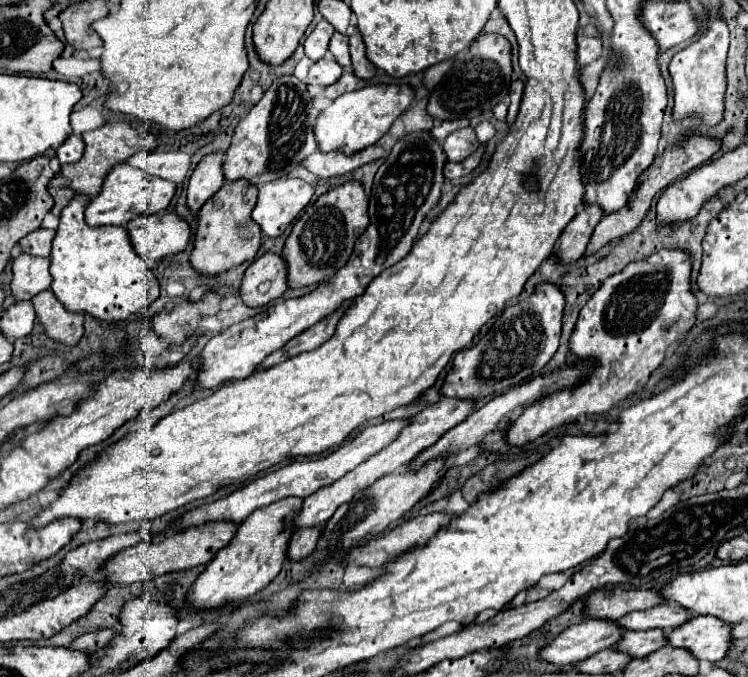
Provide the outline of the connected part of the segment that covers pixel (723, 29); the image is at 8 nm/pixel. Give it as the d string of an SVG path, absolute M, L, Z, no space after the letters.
M712 10L708 30L688 48L680 50L670 62L670 76L674 82L674 120L682 120L690 114L700 114L706 126L714 126L722 120L724 90L726 90L726 52L728 52L728 26L718 18L718 10Z

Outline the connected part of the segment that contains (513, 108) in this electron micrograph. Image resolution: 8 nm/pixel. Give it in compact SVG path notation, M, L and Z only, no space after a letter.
M516 80L516 82L510 84L510 110L508 110L508 116L506 116L508 126L512 126L514 120L516 120L518 106L520 106L520 100L522 100L522 88L524 88L522 80Z

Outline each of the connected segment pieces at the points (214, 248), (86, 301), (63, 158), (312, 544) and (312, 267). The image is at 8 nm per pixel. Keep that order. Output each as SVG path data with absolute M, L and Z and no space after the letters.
M226 182L218 194L200 210L198 230L194 238L194 250L190 254L190 266L204 276L218 276L226 270L254 260L260 248L260 226L250 218L256 204L258 188L248 182Z
M76 196L60 214L60 226L50 252L50 288L70 312L90 314L104 322L126 320L134 312L148 308L160 296L158 280L144 260L136 258L126 228L90 228L84 222L84 208L88 202L88 196Z
M70 134L64 144L58 146L56 150L56 156L60 160L60 164L70 164L70 162L76 162L84 152L84 142L82 138L78 138L76 134Z
M312 526L312 528L300 528L292 534L290 546L288 546L288 558L290 560L302 560L308 554L312 554L312 550L316 548L316 542L320 538L320 530L324 526Z
M346 182L322 194L294 222L286 238L282 258L288 266L288 288L306 288L326 282L344 266L354 250L354 242L368 226L368 196L360 182Z

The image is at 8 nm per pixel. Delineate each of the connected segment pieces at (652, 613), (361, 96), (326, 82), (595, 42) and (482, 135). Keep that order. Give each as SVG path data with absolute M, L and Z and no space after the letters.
M658 604L642 612L626 614L624 618L616 620L616 626L622 630L648 630L648 628L662 628L664 632L674 630L676 626L684 624L690 618L688 610L676 604Z
M374 84L362 90L354 90L336 98L326 110L320 112L314 136L322 152L340 150L344 154L356 154L372 144L376 144L392 126L392 122L412 104L414 92L410 86L396 84Z
M322 58L310 66L308 72L308 84L314 86L330 86L342 76L342 66L334 62L334 58Z
M592 24L578 28L578 66L580 68L588 66L590 62L598 60L602 52L604 52L604 44L598 28Z
M483 121L475 128L477 139L481 144L487 143L496 133L489 121Z

